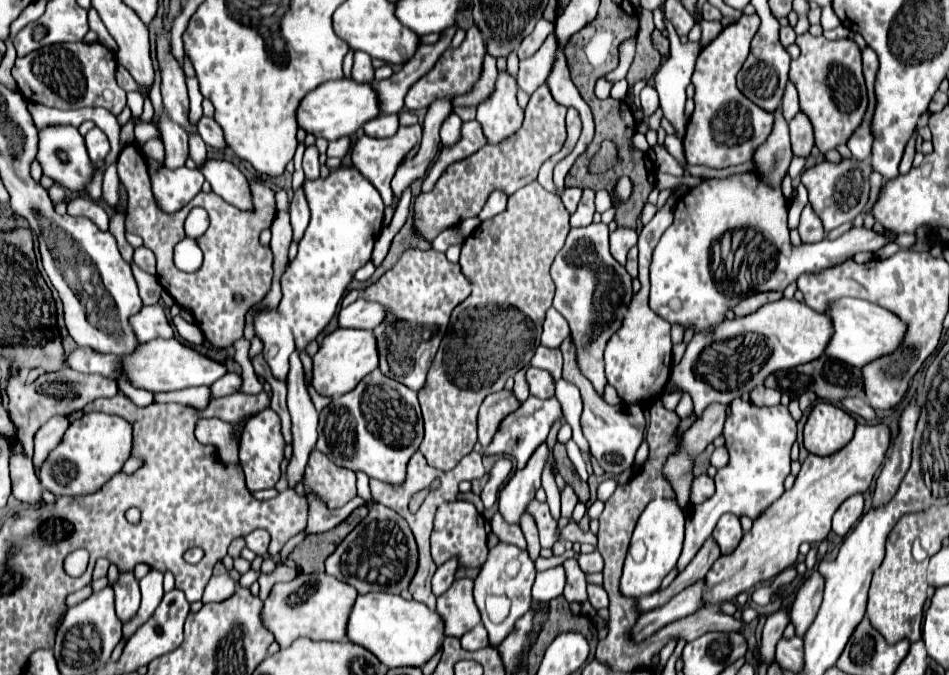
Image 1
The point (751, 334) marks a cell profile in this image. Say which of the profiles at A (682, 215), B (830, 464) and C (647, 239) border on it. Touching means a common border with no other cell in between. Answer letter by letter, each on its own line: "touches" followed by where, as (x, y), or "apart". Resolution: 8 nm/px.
A: touches (710, 327)
B: apart
C: touches (668, 379)

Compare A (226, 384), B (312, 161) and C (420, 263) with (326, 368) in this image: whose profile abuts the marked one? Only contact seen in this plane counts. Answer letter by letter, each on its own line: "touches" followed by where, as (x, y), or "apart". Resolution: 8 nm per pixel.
A: apart
B: apart
C: touches (376, 348)

